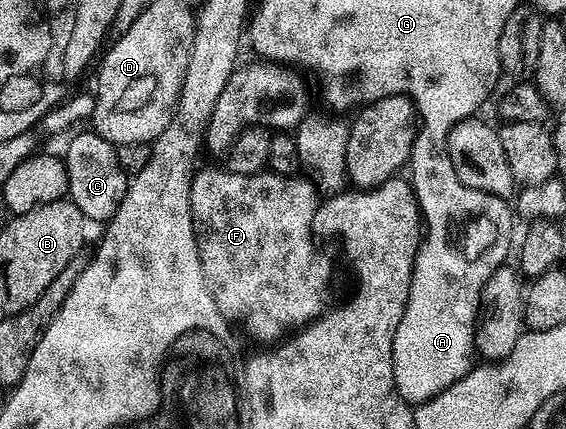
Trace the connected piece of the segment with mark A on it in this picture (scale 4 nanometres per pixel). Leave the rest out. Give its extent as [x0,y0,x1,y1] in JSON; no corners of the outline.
[393,137,515,407]

